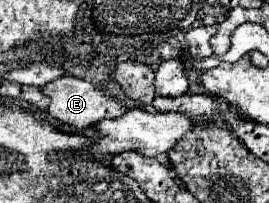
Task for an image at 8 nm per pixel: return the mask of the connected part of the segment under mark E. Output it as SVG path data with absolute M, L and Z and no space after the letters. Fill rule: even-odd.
M59 77L51 83L47 83L45 87L41 87L43 95L47 95L51 99L49 103L49 115L65 125L73 125L77 129L89 127L93 125L93 121L101 121L101 119L113 119L113 117L121 117L121 113L125 113L127 109L115 101L111 95L105 95L103 89L97 89L93 83L77 79L77 77Z

